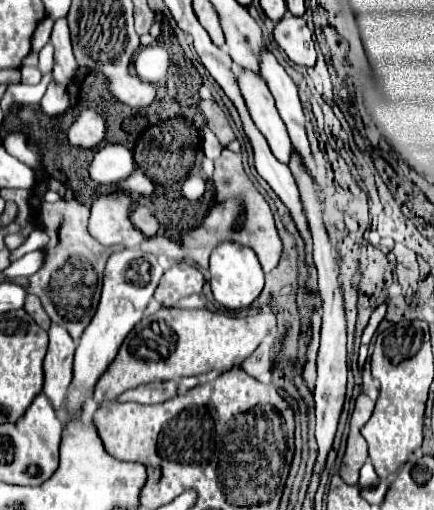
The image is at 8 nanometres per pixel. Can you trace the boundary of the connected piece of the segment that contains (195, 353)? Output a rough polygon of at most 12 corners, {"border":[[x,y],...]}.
{"border":[[162,307],[122,343],[96,401],[228,371],[274,313]]}

